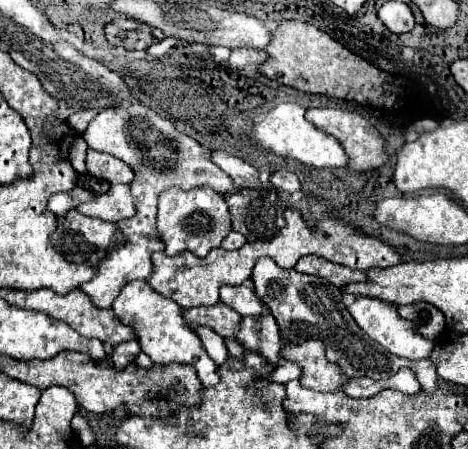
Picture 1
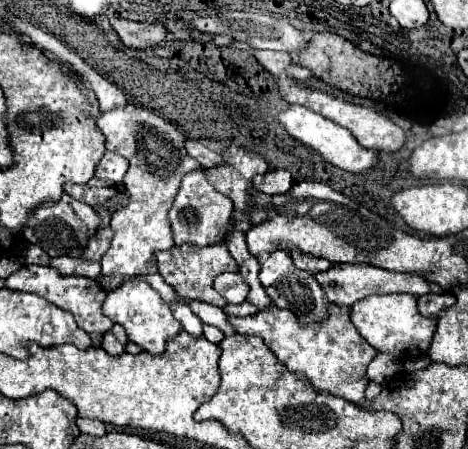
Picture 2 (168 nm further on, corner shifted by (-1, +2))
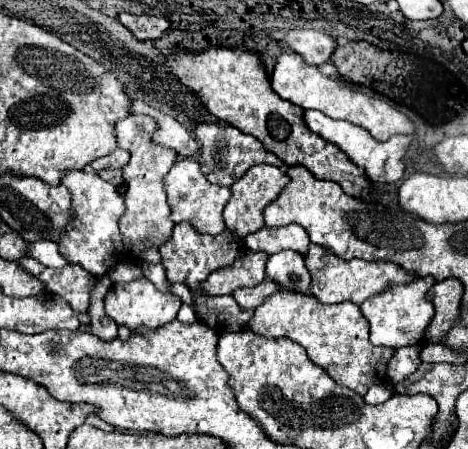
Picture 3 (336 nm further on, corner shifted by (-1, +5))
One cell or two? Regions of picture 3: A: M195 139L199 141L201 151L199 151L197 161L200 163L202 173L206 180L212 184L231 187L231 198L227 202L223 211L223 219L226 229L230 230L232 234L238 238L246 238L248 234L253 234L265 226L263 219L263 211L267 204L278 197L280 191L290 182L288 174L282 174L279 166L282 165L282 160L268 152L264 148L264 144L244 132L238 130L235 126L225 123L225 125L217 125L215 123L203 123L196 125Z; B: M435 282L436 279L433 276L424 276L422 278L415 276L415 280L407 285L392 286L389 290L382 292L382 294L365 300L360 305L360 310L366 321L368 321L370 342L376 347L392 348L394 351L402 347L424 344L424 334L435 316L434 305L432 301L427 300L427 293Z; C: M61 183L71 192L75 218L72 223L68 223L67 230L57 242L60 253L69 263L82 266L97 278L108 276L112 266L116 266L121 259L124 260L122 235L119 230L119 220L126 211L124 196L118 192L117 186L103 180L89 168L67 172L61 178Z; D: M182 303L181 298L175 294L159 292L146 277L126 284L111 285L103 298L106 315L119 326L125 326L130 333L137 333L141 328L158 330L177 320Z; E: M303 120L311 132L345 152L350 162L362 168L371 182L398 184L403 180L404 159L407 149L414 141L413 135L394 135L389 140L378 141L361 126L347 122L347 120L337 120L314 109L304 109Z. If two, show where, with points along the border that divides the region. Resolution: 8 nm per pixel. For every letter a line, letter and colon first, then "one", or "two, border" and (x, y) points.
A: two, border (278, 166), (268, 163), (252, 165), (231, 187)
B: one
C: one
D: one
E: one

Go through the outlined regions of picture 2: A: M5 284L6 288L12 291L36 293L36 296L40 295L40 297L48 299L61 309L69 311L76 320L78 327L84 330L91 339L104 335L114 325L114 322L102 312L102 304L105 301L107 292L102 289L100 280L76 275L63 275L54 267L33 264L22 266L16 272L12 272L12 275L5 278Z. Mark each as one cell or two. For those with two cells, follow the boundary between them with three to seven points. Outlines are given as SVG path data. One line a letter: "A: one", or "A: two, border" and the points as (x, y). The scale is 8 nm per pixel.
A: one

